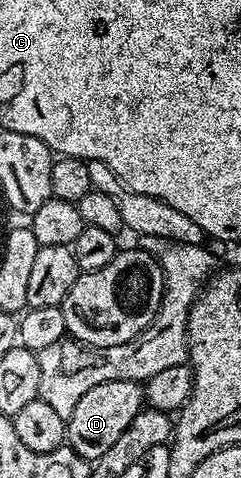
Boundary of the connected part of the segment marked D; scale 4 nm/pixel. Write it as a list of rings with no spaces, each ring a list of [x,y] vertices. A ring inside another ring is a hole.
[[[116,380],[103,382],[103,386],[94,386],[75,402],[75,410],[67,417],[65,438],[68,447],[75,450],[84,460],[96,462],[100,456],[116,442],[123,430],[131,426],[131,418],[139,414],[143,407],[143,388],[135,380]]]

